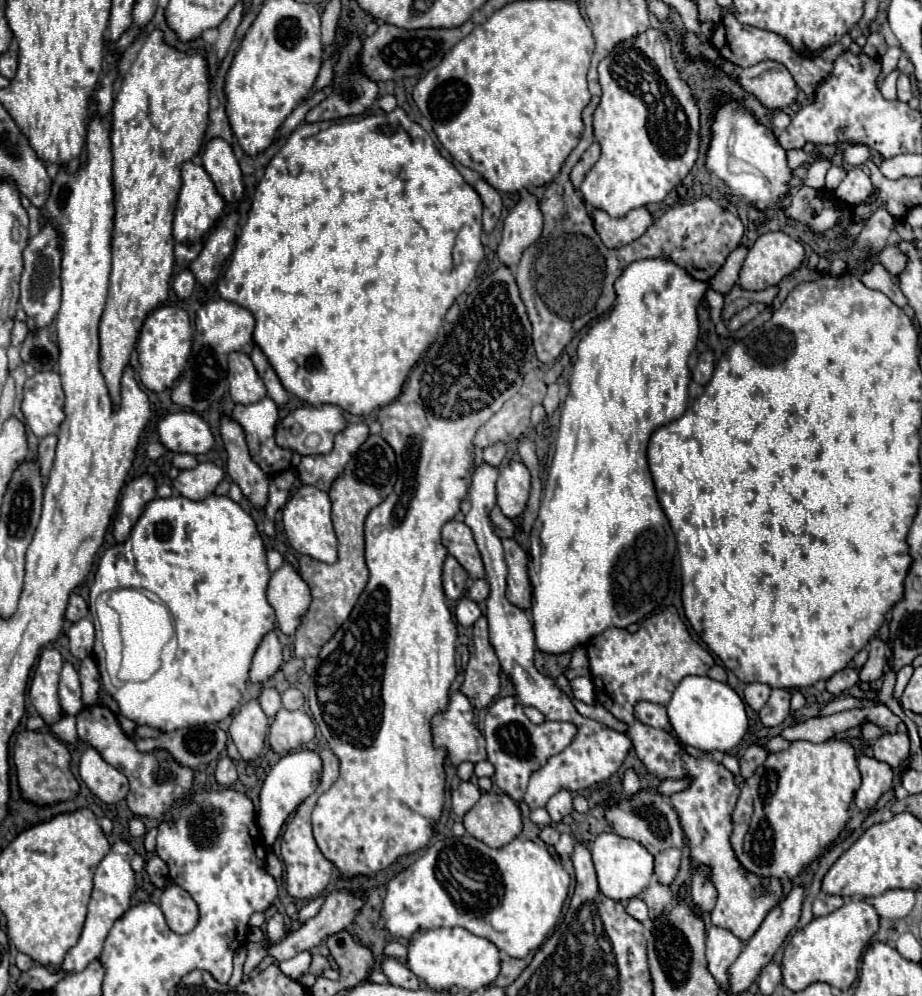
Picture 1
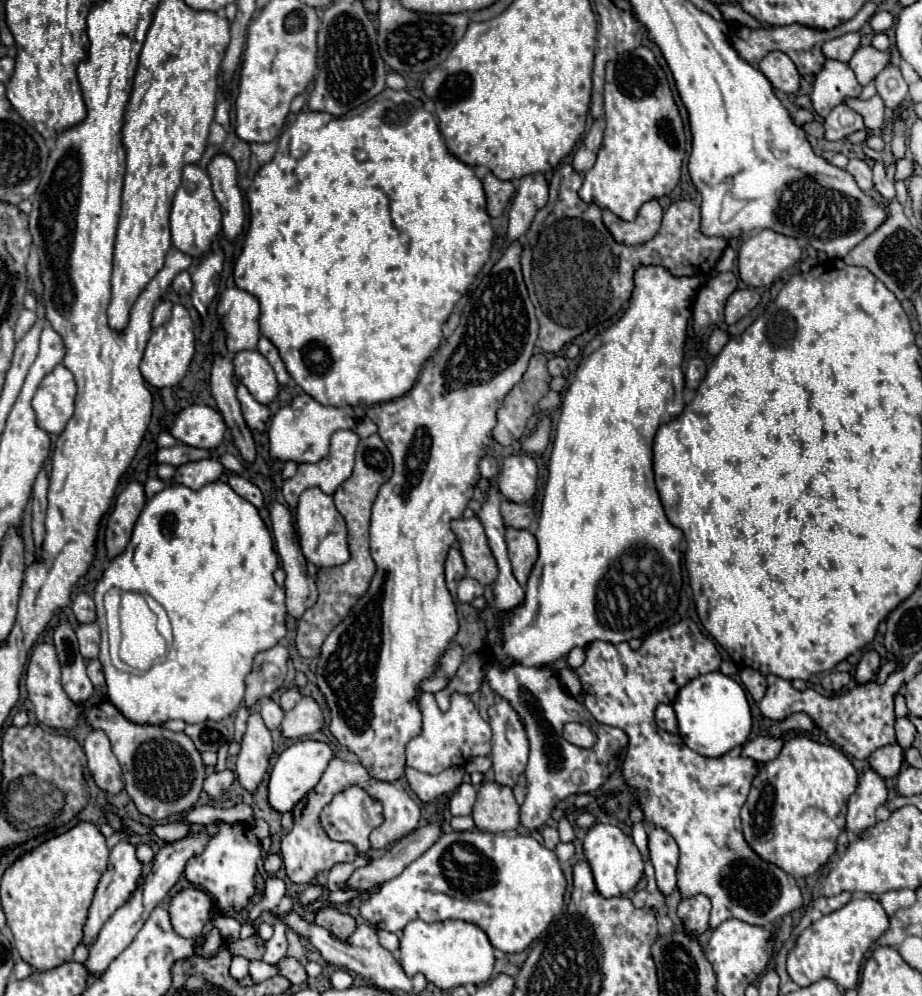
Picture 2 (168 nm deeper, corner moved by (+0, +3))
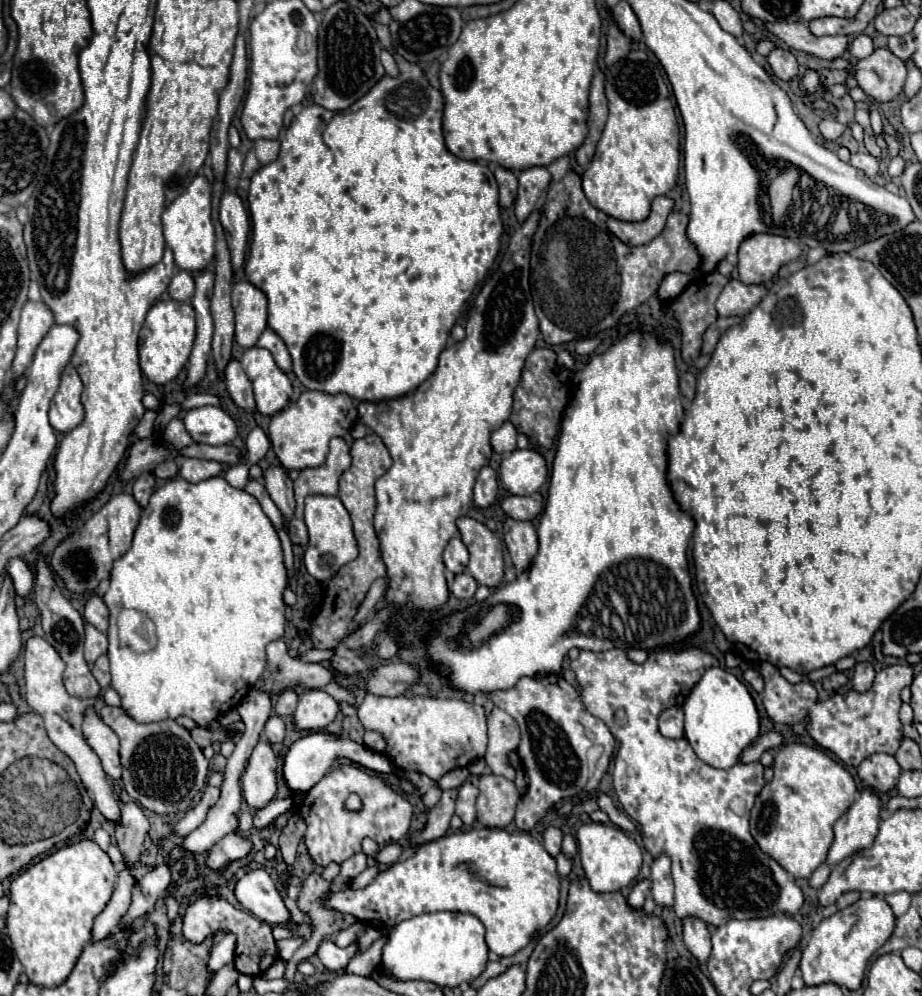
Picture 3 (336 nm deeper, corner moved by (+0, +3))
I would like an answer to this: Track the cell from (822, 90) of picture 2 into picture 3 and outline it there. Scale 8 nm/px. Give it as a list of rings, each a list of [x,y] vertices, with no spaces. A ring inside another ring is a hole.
[[[829,71],[829,73],[825,75],[825,79],[823,79],[823,89],[825,89],[825,91],[831,91],[831,87],[837,85],[837,83],[845,85],[847,77],[849,77],[847,71]]]

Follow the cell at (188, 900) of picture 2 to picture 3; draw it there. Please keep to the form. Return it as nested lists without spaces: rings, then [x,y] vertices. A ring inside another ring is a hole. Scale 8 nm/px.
[[[201,897],[185,909],[183,915],[183,937],[191,943],[201,943],[207,935],[217,931],[229,931],[237,935],[237,949],[235,949],[235,967],[245,975],[263,975],[263,971],[277,959],[275,939],[271,935],[271,925],[253,917],[251,913],[235,909],[229,901],[221,897]]]

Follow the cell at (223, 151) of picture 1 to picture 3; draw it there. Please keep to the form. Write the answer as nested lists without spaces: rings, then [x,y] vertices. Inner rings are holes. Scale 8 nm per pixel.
[[[225,191],[219,203],[219,221],[225,229],[225,239],[231,251],[231,263],[237,271],[245,261],[245,249],[249,241],[249,215],[239,195]]]

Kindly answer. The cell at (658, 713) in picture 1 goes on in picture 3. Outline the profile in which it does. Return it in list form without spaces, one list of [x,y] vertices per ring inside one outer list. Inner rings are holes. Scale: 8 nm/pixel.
[[[669,707],[659,715],[659,731],[663,737],[683,737],[683,711],[681,707]]]

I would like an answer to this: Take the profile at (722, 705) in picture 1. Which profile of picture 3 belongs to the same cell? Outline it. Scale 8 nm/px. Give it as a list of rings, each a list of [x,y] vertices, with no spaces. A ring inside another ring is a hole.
[[[711,667],[691,689],[683,703],[685,737],[695,755],[711,767],[729,769],[739,753],[759,735],[759,715],[747,687],[723,667]]]

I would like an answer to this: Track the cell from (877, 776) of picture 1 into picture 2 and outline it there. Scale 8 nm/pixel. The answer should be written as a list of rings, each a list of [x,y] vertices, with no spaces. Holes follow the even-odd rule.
[[[867,771],[859,781],[857,791],[849,797],[847,805],[847,823],[845,831],[859,835],[877,823],[875,811],[887,801],[885,781],[875,773]]]

